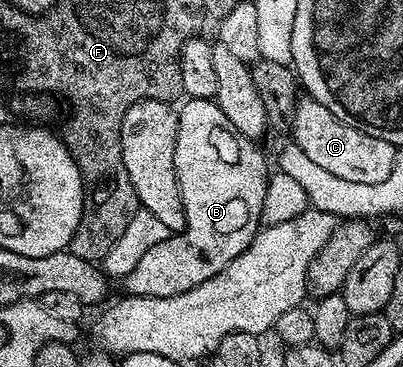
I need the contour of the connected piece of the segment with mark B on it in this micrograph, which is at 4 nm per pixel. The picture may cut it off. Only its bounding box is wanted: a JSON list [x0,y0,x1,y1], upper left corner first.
[124,100,270,298]

